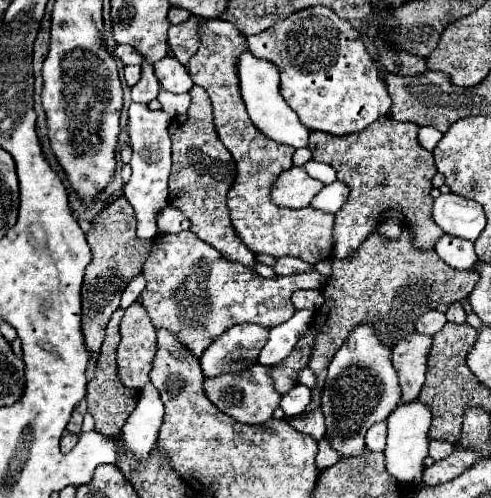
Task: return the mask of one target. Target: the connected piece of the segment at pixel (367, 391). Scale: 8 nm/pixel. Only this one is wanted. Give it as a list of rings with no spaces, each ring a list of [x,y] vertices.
[[[360,325],[350,333],[348,341],[344,341],[328,367],[328,377],[322,387],[320,409],[326,419],[328,443],[334,451],[340,453],[342,459],[364,455],[364,435],[368,427],[378,421],[386,421],[400,403],[398,375],[394,373],[390,357],[392,351],[382,345],[382,341],[374,335],[372,327]]]

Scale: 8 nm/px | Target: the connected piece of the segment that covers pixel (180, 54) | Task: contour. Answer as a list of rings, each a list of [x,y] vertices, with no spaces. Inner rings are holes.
[[[190,17],[186,23],[182,25],[174,25],[170,27],[168,31],[168,47],[170,47],[170,53],[182,63],[186,65],[190,61],[190,57],[196,53],[198,49],[198,17]]]

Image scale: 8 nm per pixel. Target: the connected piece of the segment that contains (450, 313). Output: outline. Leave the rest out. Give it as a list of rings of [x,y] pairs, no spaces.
[[[460,303],[450,305],[450,309],[446,311],[446,317],[448,317],[448,321],[452,321],[452,323],[466,323],[466,311],[462,309]]]

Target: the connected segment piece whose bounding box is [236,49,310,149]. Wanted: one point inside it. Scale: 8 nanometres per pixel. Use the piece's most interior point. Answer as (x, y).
(259, 79)

